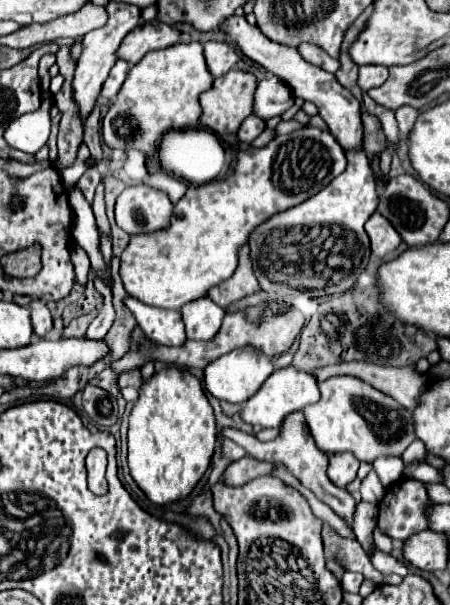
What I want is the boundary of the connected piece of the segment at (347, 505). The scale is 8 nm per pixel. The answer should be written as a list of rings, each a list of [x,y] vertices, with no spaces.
[[[293,412],[293,416],[287,416],[287,418],[285,418],[285,424],[281,426],[281,434],[279,434],[275,440],[271,440],[271,442],[261,442],[261,440],[257,440],[255,436],[247,434],[247,432],[243,432],[243,430],[237,430],[237,428],[229,428],[229,426],[221,428],[221,434],[223,434],[225,438],[237,442],[239,446],[243,446],[245,452],[247,452],[249,456],[257,458],[257,460],[267,460],[267,462],[279,462],[279,464],[283,464],[283,466],[285,466],[305,488],[309,488],[321,502],[325,502],[335,514],[343,516],[343,518],[349,522],[349,526],[353,524],[353,510],[355,510],[355,504],[357,504],[357,502],[353,500],[353,496],[351,496],[347,490],[337,488],[337,486],[329,480],[329,476],[327,476],[329,458],[327,458],[325,452],[321,452],[321,450],[315,446],[313,438],[311,438],[311,432],[309,432],[309,428],[307,428],[307,422],[305,422],[303,412]]]

